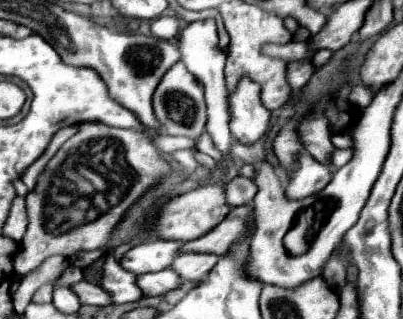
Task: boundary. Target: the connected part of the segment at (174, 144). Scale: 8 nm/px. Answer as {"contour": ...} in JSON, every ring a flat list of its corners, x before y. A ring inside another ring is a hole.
{"contour":[[158,135,152,141,164,155,168,155,172,151,178,151,178,149,190,149,190,147,196,145,196,141,190,141,186,137,172,137,172,135]]}

